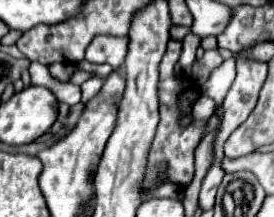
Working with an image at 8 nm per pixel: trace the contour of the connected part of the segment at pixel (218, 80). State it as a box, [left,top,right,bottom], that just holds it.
[202,59,236,103]

